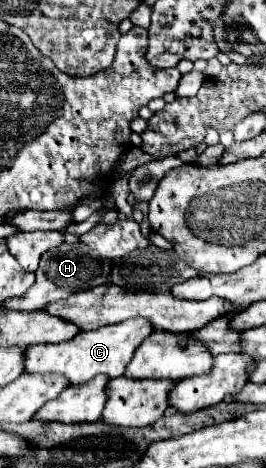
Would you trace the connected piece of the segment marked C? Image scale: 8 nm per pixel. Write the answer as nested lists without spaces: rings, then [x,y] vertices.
[[[128,319],[128,321],[130,327],[124,323],[116,323],[100,327],[96,331],[82,331],[70,341],[58,345],[28,347],[24,355],[24,373],[58,373],[64,375],[70,385],[88,383],[92,377],[100,373],[108,377],[120,377],[124,375],[124,369],[132,359],[136,347],[152,333],[152,323],[148,323],[146,319]]]

